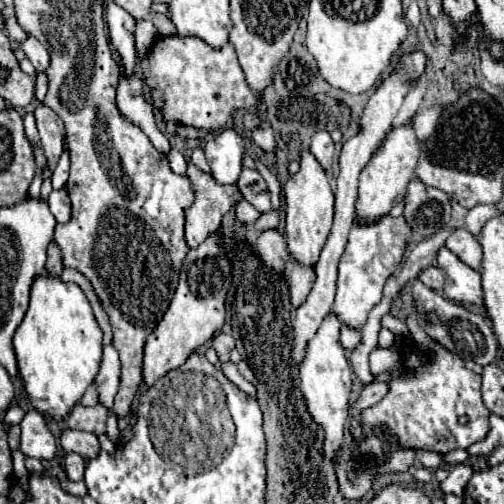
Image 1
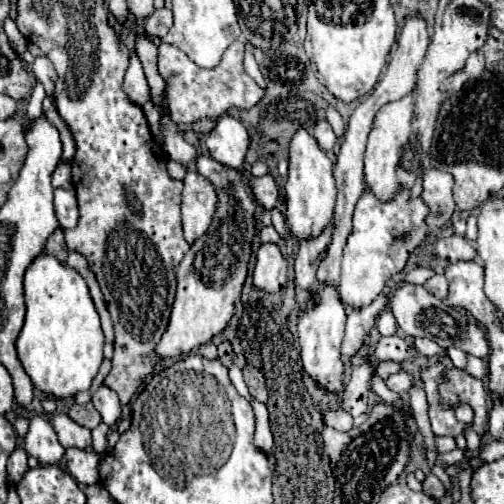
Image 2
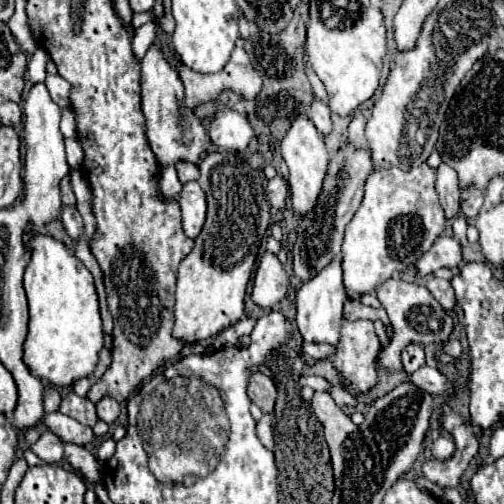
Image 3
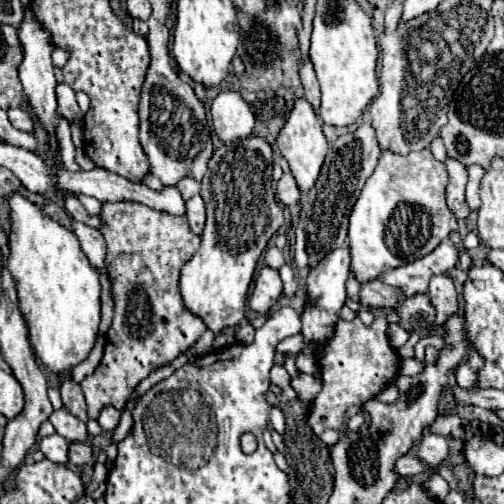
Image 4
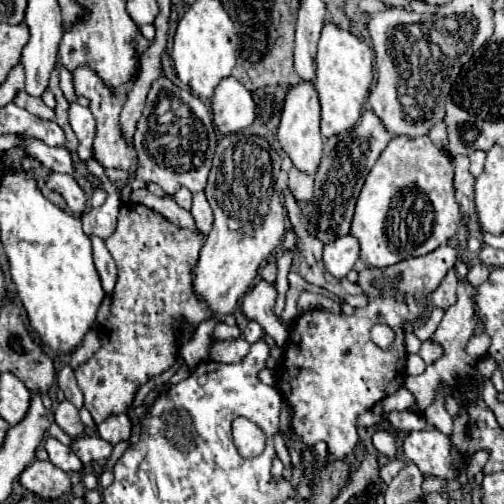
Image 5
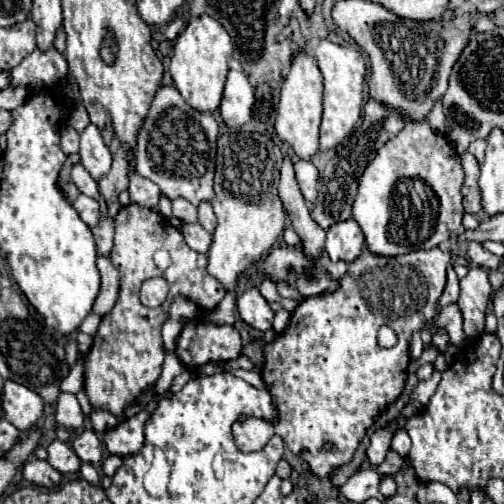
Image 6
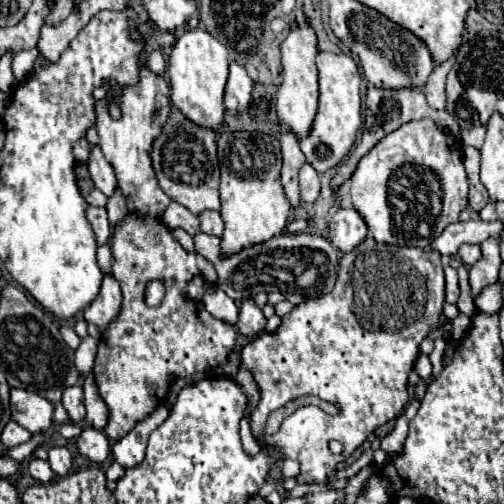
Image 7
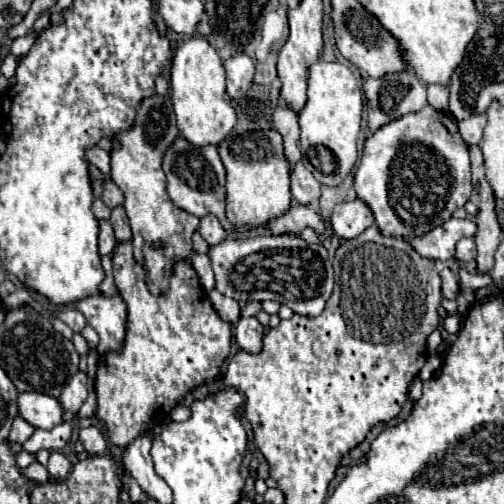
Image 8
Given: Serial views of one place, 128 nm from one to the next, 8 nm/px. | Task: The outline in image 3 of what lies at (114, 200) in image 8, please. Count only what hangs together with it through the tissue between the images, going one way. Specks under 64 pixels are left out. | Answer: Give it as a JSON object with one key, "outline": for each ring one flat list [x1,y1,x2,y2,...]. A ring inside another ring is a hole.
{"outline":[[48,74,46,76,46,84,48,84,48,90,50,90,52,100,58,106,70,106,72,104,72,100,70,100,70,84,62,76]]}

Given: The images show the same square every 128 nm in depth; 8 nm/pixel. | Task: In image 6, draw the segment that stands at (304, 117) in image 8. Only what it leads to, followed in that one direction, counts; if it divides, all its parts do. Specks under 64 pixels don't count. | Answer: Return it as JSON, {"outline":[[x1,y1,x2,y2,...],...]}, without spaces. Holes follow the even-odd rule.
{"outline":[[320,40,318,48,314,50,314,56,324,76,324,114,322,114,322,126,320,126,320,152,326,152,338,146,340,142,344,142,360,120,366,62,362,52,350,46,332,44,328,40]]}

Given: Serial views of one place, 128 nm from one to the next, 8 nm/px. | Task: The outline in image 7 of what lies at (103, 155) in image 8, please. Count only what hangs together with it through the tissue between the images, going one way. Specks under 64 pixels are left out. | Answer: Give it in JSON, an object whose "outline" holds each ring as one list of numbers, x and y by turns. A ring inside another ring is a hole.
{"outline":[[82,138,82,140,76,142,74,156,76,156,78,162,88,162,88,158,90,158,90,144,86,142,86,138]]}

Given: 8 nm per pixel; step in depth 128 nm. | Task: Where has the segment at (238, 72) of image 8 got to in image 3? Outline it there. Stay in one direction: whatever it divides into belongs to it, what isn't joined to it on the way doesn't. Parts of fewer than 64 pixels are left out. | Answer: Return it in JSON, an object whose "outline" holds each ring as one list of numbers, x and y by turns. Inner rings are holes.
{"outline":[[228,108,226,112,216,114,216,118,210,124,208,134,210,134,212,144,216,144,218,148,244,150,248,142,252,140,254,130,244,114]]}

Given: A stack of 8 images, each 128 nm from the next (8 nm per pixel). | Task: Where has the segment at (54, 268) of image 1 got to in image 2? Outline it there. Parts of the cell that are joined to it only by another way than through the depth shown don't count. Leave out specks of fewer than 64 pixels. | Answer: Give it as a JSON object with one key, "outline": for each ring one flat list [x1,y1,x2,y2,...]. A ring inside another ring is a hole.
{"outline":[[56,228,54,234,46,240,46,252,48,252,48,254,54,254,60,262,66,262,70,250,68,250,68,246,64,244,64,232,62,232,62,228]]}

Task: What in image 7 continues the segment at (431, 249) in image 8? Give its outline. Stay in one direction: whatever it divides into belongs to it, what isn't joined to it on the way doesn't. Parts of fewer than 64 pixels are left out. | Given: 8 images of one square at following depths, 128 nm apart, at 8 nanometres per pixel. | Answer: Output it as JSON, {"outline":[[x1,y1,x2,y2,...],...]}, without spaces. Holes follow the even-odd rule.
{"outline":[[472,218,468,222,452,222,444,228,444,232,430,244,432,250,440,252,442,256,454,256,460,244,482,244,490,236,498,236,502,230,502,222,482,222]]}

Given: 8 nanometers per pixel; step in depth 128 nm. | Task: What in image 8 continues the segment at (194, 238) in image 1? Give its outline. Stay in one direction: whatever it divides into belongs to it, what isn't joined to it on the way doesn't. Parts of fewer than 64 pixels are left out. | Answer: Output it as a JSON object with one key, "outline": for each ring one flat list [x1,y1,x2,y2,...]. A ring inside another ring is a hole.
{"outline":[[204,216,204,218,200,220,198,232,200,232,200,236,202,236,210,246,216,246,216,244,224,242,226,236,228,236,228,234,224,232,224,228,220,226,220,222,218,222,216,216]]}

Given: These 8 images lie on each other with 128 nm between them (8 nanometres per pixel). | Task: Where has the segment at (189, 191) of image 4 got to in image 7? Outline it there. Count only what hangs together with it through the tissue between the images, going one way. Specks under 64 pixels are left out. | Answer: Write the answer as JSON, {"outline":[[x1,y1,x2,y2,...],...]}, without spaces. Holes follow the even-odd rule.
{"outline":[[172,202,172,204,166,208,166,212,164,212,164,216,162,216,162,222,166,222,168,228,182,228,182,230,186,230,190,236,196,236,196,234,200,232,198,218,196,218,192,212,188,212,184,206,176,204,176,202]]}

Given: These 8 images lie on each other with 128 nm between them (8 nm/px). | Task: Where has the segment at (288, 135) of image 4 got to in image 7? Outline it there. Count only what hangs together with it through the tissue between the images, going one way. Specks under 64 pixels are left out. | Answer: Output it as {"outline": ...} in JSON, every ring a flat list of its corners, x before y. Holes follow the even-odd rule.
{"outline":[[296,24,290,34,282,42,282,84,276,96,276,112,284,126,292,128,296,136,306,136,318,108,318,88,316,88,316,64,314,58,318,54,316,32,312,24]]}

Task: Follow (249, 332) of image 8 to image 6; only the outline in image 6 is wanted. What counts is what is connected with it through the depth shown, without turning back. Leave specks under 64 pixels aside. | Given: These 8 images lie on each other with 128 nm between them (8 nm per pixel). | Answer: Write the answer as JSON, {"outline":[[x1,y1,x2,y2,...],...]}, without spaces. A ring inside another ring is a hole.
{"outline":[[248,288,244,290,238,300,238,312,242,316,242,320,252,326,252,328,259,329,263,332,272,328,272,318,274,318,274,312,270,310,268,302,260,296,258,288]]}

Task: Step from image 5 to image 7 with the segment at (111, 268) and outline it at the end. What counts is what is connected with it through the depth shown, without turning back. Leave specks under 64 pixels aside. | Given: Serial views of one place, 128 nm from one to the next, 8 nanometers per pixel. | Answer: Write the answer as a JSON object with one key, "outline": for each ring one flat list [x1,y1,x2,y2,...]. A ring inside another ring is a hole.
{"outline":[[104,276,100,294,96,296,96,300,82,312,84,320,88,324,94,324,100,332,104,332,108,328,110,322,116,320,118,312,122,306,122,292,118,282,114,280,114,276]]}

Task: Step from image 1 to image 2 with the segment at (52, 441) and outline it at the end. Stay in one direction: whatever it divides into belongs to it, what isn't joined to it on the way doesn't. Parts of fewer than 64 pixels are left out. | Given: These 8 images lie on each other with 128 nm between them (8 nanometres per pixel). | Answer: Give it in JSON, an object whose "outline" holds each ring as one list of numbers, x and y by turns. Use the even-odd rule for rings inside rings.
{"outline":[[34,416,30,420,30,430,24,438,24,448,42,464,56,464,64,456,64,452,60,452,62,444,58,442,54,428,42,416]]}

